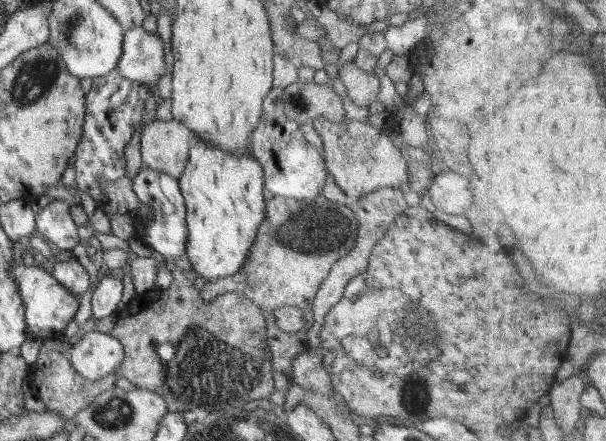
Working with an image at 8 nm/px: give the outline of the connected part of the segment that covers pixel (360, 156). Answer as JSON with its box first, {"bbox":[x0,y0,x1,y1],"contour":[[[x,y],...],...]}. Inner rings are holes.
{"bbox":[311,117,408,199],"contour":[[[325,117],[315,119],[311,125],[324,143],[328,173],[334,175],[345,195],[357,199],[381,187],[406,188],[408,185],[408,161],[401,158],[401,151],[382,129],[366,122],[345,120],[337,123]]]}

